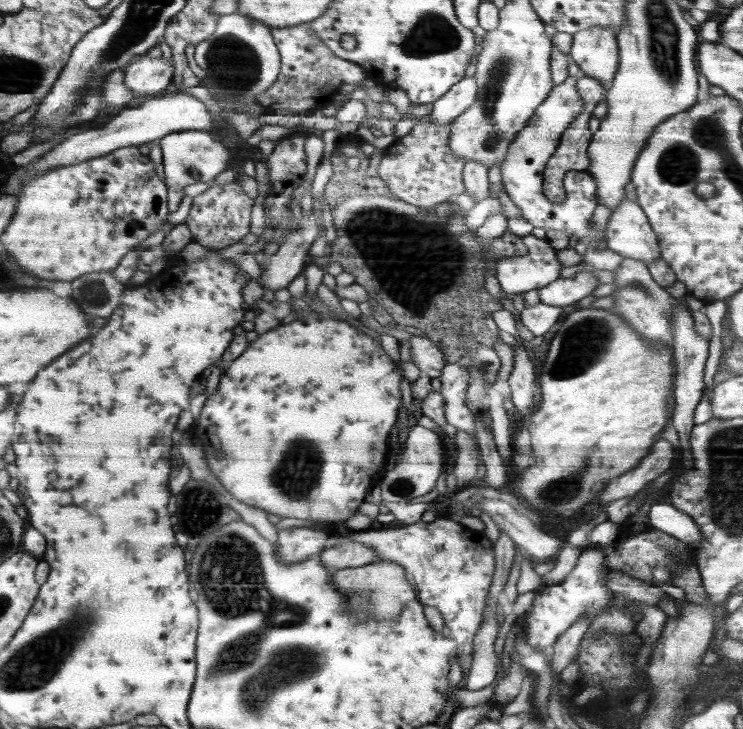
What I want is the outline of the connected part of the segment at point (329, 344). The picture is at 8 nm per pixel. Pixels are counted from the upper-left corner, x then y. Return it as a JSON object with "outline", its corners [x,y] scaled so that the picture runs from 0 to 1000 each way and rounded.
{"outline":[[[415,432],[409,438],[397,438],[382,447],[373,447],[347,464],[332,475],[328,486],[323,486],[304,516],[296,521],[293,535],[288,538],[285,546],[277,549],[275,562],[271,562],[269,601],[272,606],[280,606],[283,615],[275,615],[277,631],[283,636],[283,645],[291,650],[297,664],[304,667],[304,674],[320,687],[336,694],[347,694],[362,704],[377,705],[377,708],[390,708],[390,711],[406,711],[406,713],[436,713],[439,719],[455,719],[466,716],[479,701],[479,697],[490,689],[495,669],[501,667],[503,656],[517,645],[517,639],[498,639],[517,634],[520,623],[520,604],[528,593],[530,579],[536,576],[536,565],[541,560],[541,538],[538,538],[538,524],[541,524],[541,499],[533,498],[522,490],[514,477],[511,468],[495,461],[482,449],[471,446],[468,440],[450,438],[450,433],[437,435],[436,432]]]}

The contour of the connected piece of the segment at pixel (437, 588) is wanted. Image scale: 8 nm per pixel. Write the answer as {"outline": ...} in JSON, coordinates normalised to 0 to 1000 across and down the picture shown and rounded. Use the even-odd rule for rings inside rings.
{"outline":[[[587,711],[572,717],[567,713],[546,724],[517,724],[482,730],[474,741],[501,749],[507,768],[533,771],[552,787],[563,807],[563,824],[573,831],[584,831],[595,848],[600,864],[595,866],[606,878],[616,883],[616,908],[622,914],[622,936],[633,922],[635,901],[641,897],[637,888],[638,872],[653,853],[654,820],[662,804],[662,790],[668,779],[662,743],[635,724],[619,722],[604,711]]]}

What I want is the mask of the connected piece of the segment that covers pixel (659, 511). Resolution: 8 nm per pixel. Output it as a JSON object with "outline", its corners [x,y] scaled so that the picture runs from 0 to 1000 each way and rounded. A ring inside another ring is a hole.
{"outline":[[[882,689],[872,700],[875,723],[888,726],[922,745],[948,743],[948,731],[929,708],[902,691]]]}

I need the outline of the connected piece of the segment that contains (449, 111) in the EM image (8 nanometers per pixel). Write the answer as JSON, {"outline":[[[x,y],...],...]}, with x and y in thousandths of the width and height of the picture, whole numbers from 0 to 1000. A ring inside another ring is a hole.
{"outline":[[[627,104],[618,115],[611,115],[603,129],[583,140],[579,169],[603,170],[616,162],[643,133],[643,115],[637,104]]]}

